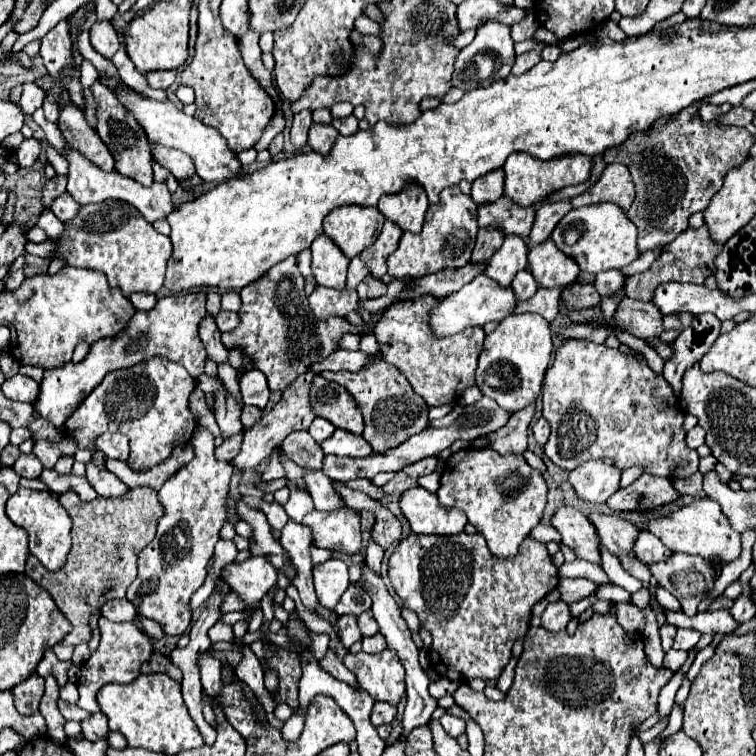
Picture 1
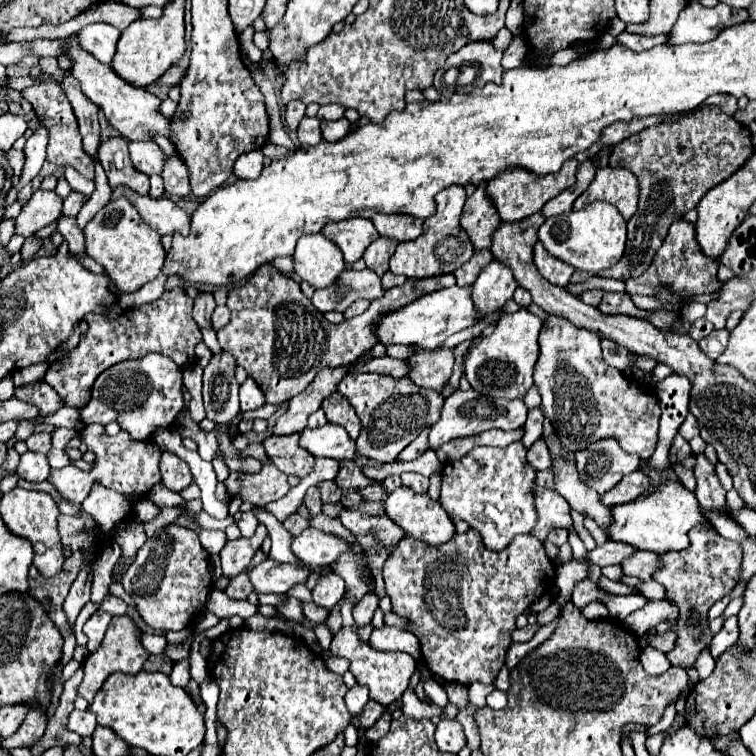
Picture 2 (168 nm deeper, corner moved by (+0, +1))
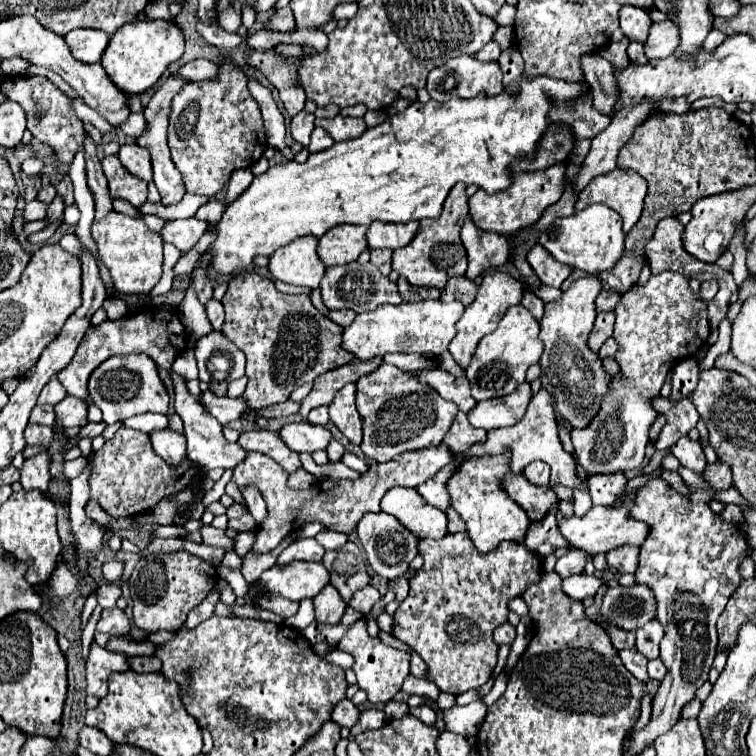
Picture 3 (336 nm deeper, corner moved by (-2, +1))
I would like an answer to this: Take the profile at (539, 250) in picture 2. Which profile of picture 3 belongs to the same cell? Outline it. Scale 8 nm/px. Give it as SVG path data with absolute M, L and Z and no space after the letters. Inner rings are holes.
M534 244L528 254L526 254L526 260L528 264L532 266L534 274L538 276L538 280L546 286L554 286L554 288L560 288L562 282L570 276L570 272L574 270L572 266L568 264L562 264L558 262L556 258L550 256L548 250L544 250L540 244Z

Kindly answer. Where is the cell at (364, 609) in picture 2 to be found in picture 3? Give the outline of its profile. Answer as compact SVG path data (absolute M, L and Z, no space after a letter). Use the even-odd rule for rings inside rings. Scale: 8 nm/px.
M364 586L364 588L354 592L354 596L348 602L348 606L352 606L354 610L358 610L362 614L368 614L378 598L380 598L380 594L378 594L378 590L374 586Z

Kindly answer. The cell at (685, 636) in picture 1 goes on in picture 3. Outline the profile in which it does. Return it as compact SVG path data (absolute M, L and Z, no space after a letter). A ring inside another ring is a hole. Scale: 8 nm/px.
M656 620L644 624L642 628L636 630L636 650L644 654L648 660L654 660L658 656L658 644L662 636L664 636L664 630Z

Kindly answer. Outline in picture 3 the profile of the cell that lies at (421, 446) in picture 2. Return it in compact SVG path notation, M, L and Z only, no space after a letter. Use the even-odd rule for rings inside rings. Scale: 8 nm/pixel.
M302 452L300 454L300 462L304 464L304 470L308 470L310 474L314 474L318 480L340 480L340 479L356 479L360 477L360 473L348 468L342 462L332 463L328 462L328 464L322 464L322 466L318 466L314 460L312 460L312 456L310 454L306 454L306 452Z

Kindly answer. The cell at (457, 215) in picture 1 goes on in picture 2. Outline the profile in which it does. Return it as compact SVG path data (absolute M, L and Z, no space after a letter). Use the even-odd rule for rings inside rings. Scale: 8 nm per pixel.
M462 186L444 188L436 196L436 212L424 220L424 232L416 240L398 244L394 256L390 258L390 272L404 274L408 278L428 278L454 272L458 266L462 266L474 254L470 236L460 226L464 202L466 202L466 192Z

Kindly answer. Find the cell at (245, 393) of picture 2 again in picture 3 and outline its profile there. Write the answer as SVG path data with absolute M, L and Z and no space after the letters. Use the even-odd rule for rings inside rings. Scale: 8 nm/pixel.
M206 390L206 392L200 394L200 404L204 408L208 408L208 412L212 416L216 416L216 420L222 426L228 424L228 422L232 422L232 420L238 420L242 416L242 412L246 410L242 398L222 398L222 396L212 394L210 390Z

